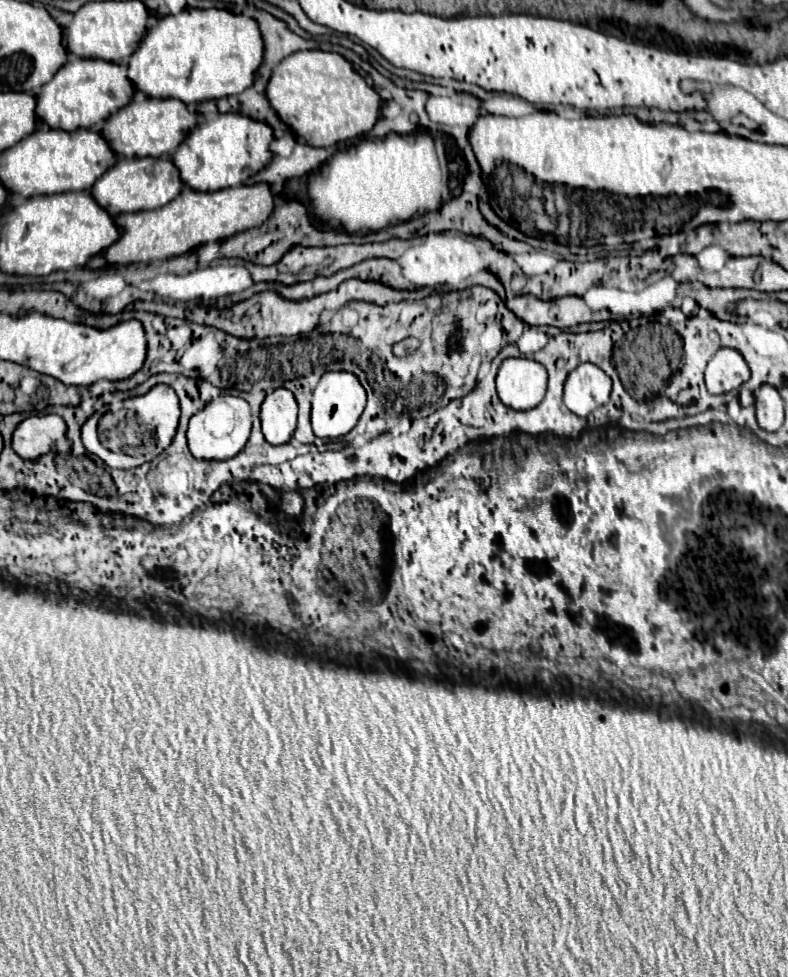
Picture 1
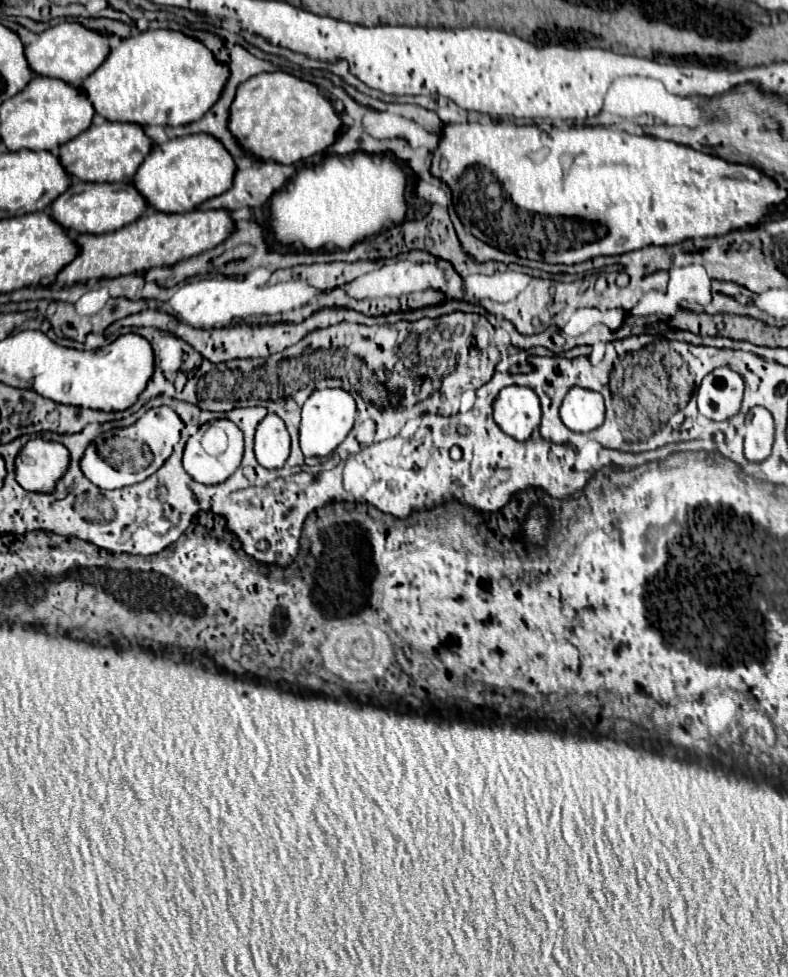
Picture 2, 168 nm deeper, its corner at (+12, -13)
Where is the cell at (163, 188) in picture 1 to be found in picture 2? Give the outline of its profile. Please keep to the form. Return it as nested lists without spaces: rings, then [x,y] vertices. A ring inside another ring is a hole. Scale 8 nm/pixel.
[[[74,179],[70,187],[60,197],[56,197],[54,203],[50,205],[52,219],[60,223],[66,231],[90,233],[90,235],[122,229],[124,225],[136,221],[144,209],[146,209],[146,201],[134,189],[132,183],[88,183],[80,179]]]

